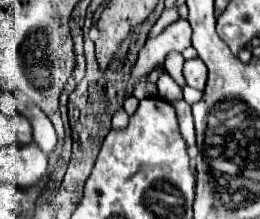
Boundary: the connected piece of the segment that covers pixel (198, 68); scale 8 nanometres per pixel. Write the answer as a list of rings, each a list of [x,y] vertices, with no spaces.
[[[195,58],[195,60],[187,60],[183,66],[183,76],[187,80],[187,86],[203,90],[205,82],[207,82],[207,66],[203,64],[203,60]]]

